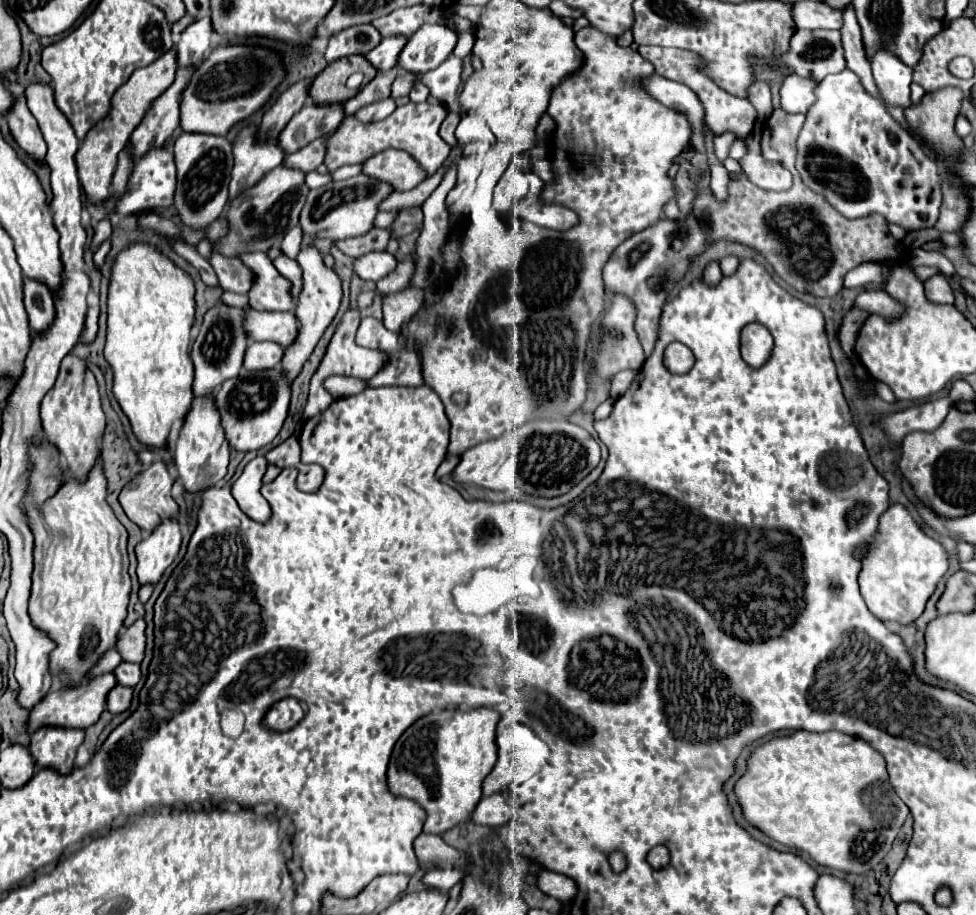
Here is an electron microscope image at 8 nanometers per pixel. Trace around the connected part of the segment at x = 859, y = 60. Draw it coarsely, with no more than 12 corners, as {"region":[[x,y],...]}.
{"region":[[853,6],[843,8],[841,42],[847,68],[877,98]]}

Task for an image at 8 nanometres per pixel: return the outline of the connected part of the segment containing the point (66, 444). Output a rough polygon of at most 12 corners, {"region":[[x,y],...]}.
{"region":[[75,354],[41,402],[45,438],[85,478],[105,430],[95,376]]}

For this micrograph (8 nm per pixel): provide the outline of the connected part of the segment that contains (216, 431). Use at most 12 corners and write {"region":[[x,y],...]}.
{"region":[[213,394],[195,396],[175,442],[185,490],[227,474],[229,442]]}

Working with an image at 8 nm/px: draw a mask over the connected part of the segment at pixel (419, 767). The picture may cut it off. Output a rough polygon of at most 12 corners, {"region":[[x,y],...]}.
{"region":[[447,708],[397,740],[387,780],[427,810],[467,820],[497,760],[493,708]]}

